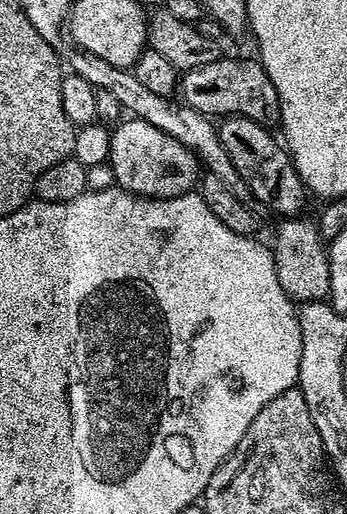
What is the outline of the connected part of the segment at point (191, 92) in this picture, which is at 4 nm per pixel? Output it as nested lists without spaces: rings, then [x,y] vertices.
[[[221,55],[214,63],[187,70],[181,76],[178,93],[183,104],[213,119],[245,117],[265,127],[275,126],[280,119],[278,91],[274,91],[270,75],[256,59],[243,61],[240,57]]]

